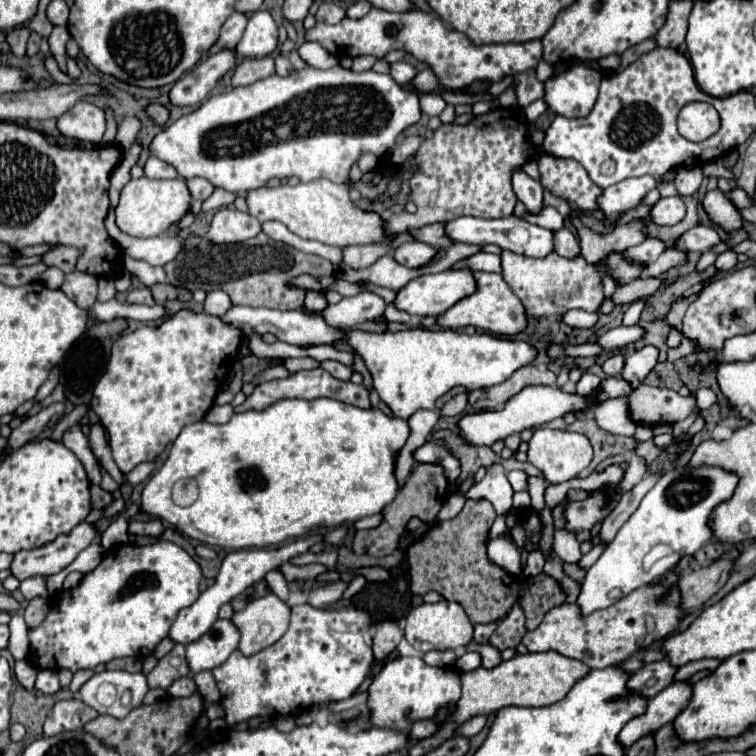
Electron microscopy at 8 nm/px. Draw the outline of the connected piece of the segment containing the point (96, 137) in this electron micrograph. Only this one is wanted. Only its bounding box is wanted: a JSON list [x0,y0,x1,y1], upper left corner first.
[56,101,106,145]

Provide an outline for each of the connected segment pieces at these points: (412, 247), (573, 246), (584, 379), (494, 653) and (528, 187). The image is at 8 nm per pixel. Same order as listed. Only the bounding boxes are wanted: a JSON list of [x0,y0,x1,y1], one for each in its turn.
[[392,241,436,267],[554,229,580,259],[576,371,600,393],[480,649,500,669],[512,169,544,215]]

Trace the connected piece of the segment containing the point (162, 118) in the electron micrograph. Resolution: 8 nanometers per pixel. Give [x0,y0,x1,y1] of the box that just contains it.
[146,103,170,125]

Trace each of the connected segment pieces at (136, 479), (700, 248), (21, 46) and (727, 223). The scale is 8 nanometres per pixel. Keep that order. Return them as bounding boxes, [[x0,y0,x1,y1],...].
[[126,463,155,485],[674,227,720,253],[6,27,30,57],[702,189,742,231]]

